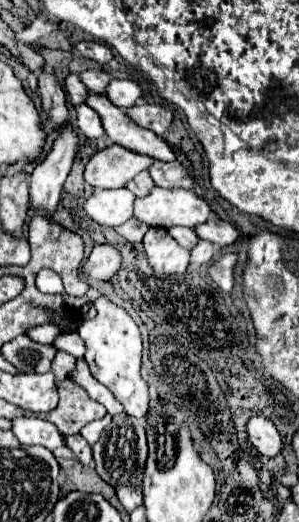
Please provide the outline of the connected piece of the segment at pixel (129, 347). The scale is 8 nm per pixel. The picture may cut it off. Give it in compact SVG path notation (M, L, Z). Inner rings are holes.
M99 297L95 303L97 315L95 319L83 321L77 329L79 337L85 343L85 361L91 369L91 375L103 383L119 403L123 403L127 415L143 419L149 411L149 395L147 383L141 379L141 333L135 321L107 297Z

